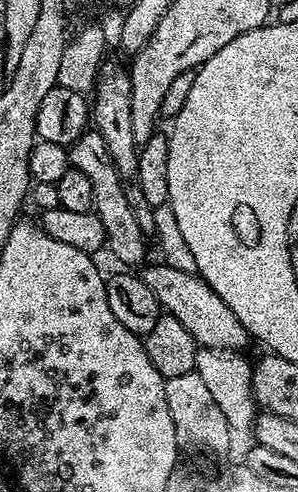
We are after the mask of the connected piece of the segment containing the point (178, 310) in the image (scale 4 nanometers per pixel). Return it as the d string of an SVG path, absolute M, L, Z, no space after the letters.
M146 264L141 267L140 276L148 288L156 296L159 306L165 313L176 316L188 332L192 332L195 342L199 347L208 349L224 349L232 351L245 351L245 346L252 342L250 333L240 324L236 312L216 296L216 292L203 280L201 276L192 271L180 271L165 264L150 266Z

